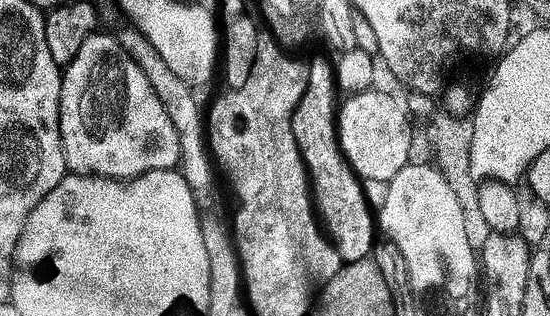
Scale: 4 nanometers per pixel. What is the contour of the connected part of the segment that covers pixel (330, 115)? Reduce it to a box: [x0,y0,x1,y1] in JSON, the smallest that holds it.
[292,59,376,264]

